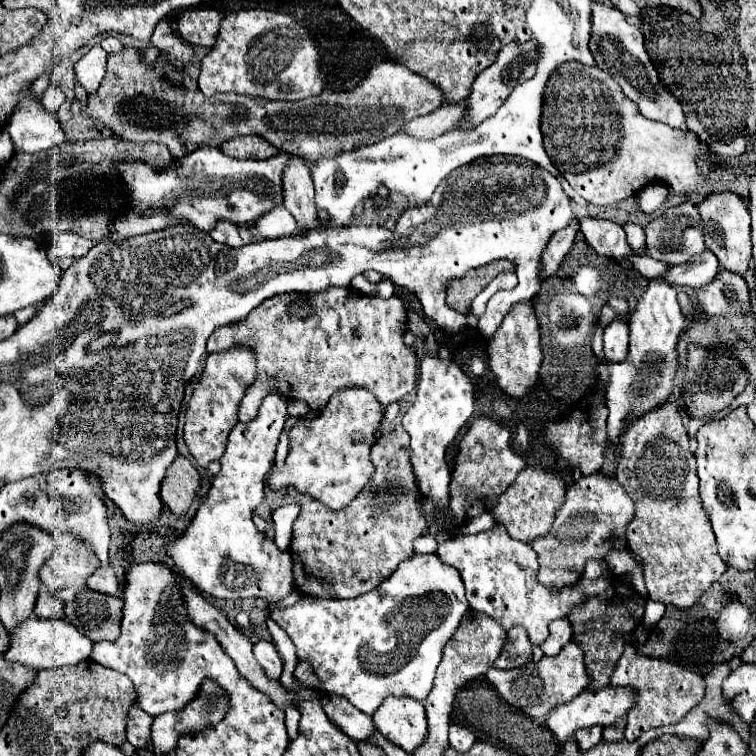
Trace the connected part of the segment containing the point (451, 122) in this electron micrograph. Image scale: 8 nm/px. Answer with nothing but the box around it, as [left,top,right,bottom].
[399,103,465,139]

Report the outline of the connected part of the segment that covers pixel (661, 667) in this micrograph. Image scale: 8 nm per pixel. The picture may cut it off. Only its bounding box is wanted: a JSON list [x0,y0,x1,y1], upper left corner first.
[609,645,705,741]

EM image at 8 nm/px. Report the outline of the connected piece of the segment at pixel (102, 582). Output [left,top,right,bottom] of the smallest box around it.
[85,567,119,595]

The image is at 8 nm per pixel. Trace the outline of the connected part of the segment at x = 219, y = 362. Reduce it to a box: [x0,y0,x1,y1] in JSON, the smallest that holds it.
[183,347,257,469]

